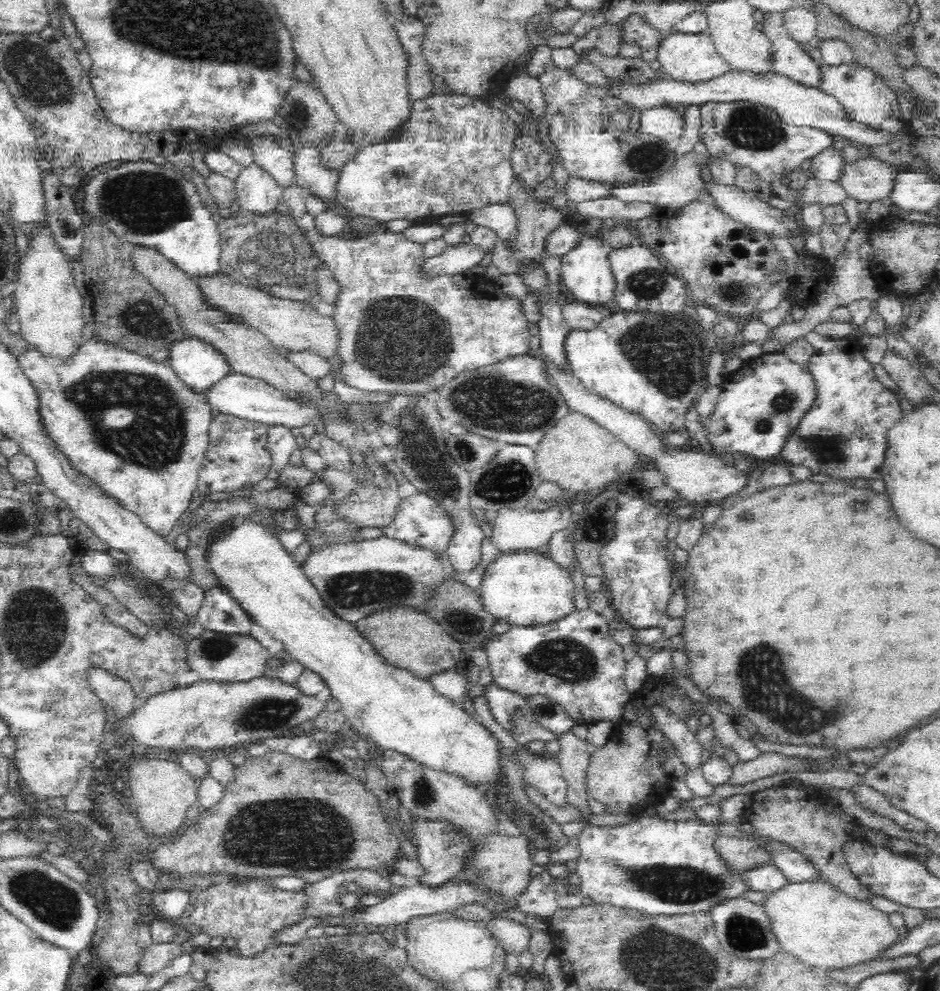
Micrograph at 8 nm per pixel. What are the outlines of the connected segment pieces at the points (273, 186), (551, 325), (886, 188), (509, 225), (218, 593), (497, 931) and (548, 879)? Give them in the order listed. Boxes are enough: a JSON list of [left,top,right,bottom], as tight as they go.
[[235,161,282,214],[538,302,571,373],[838,158,896,203],[468,203,516,241],[197,587,256,637],[483,916,530,954],[512,870,559,920]]

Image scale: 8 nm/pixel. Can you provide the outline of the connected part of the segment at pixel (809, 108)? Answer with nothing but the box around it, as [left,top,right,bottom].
[610,70,896,146]

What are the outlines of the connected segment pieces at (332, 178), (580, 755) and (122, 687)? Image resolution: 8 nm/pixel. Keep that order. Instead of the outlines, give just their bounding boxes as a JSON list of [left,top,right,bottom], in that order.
[[293,147,338,204],[557,731,595,817],[85,667,138,718]]

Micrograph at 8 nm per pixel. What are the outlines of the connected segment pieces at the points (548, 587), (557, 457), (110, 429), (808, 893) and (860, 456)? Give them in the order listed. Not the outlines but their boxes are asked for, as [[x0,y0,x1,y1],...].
[[478,549,575,626],[532,411,638,495],[17,337,212,537],[762,883,905,974],[780,332,905,482]]

